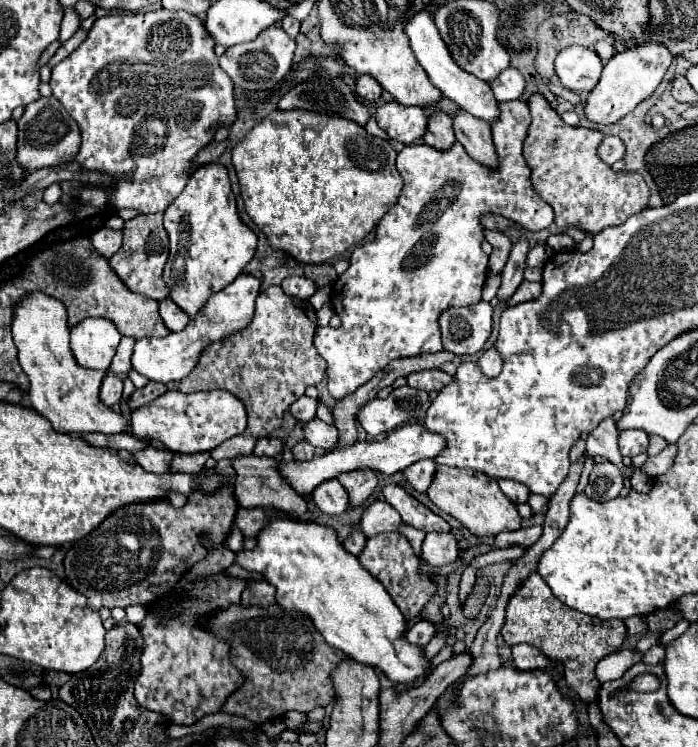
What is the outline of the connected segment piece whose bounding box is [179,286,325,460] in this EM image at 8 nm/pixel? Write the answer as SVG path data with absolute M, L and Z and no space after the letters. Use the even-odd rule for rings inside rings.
M271 286L257 296L253 324L245 332L233 336L233 340L207 348L205 356L201 356L201 364L197 364L189 378L181 380L179 390L185 394L199 390L227 390L247 408L249 424L245 432L211 450L211 458L231 460L241 454L251 454L259 438L271 436L281 426L283 414L305 394L305 388L317 386L325 378L325 360L321 360L313 346L315 328L317 314L309 302L297 302L297 298L287 296L279 286Z

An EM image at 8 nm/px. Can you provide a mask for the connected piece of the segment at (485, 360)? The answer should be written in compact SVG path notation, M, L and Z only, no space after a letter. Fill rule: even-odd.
M489 348L489 350L485 350L485 352L479 356L477 364L479 364L481 372L483 372L487 378L495 378L495 376L501 372L501 364L503 364L503 362L501 362L501 358L497 356L495 348Z

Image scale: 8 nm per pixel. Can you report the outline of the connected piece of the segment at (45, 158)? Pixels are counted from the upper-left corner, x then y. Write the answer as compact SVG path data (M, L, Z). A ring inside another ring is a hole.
M51 96L51 98L39 98L31 102L23 116L17 120L19 126L19 138L17 138L17 162L19 166L31 174L41 168L59 166L65 162L71 162L75 154L79 152L81 134L77 128L77 122L65 112L65 108Z

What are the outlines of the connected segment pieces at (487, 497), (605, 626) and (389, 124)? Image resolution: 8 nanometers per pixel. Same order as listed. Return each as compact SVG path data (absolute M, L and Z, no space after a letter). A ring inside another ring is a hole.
M439 466L433 482L427 490L429 500L443 512L455 516L465 528L469 528L477 536L493 536L505 530L521 528L521 516L509 498L499 492L497 480L469 468L453 468L453 466Z
M537 572L527 576L517 592L513 592L513 596L509 598L505 606L505 622L501 628L501 636L507 644L513 646L525 642L541 650L547 658L563 662L567 688L579 696L583 706L593 704L593 700L597 698L597 688L601 686L595 678L595 664L603 656L617 652L625 640L625 634L627 630L623 620L601 622L561 604Z
M399 102L381 104L375 110L375 120L391 140L411 144L425 134L427 116L419 106L403 106Z

